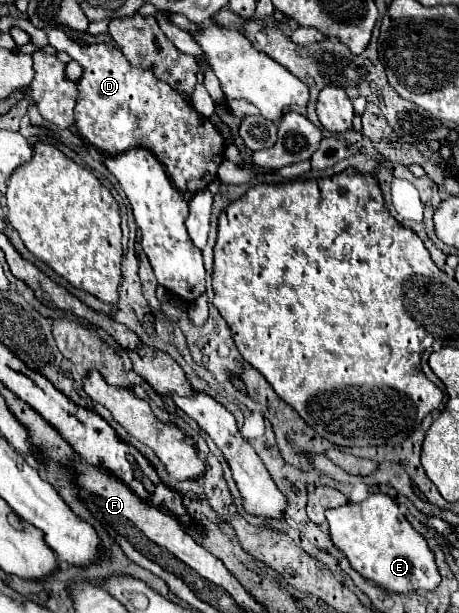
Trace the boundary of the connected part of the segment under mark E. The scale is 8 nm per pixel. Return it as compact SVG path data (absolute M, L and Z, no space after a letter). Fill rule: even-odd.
M382 493L368 495L360 503L328 509L326 519L330 525L332 543L346 555L350 565L362 577L374 581L384 591L426 593L438 587L440 575L426 539L406 521L392 497Z

